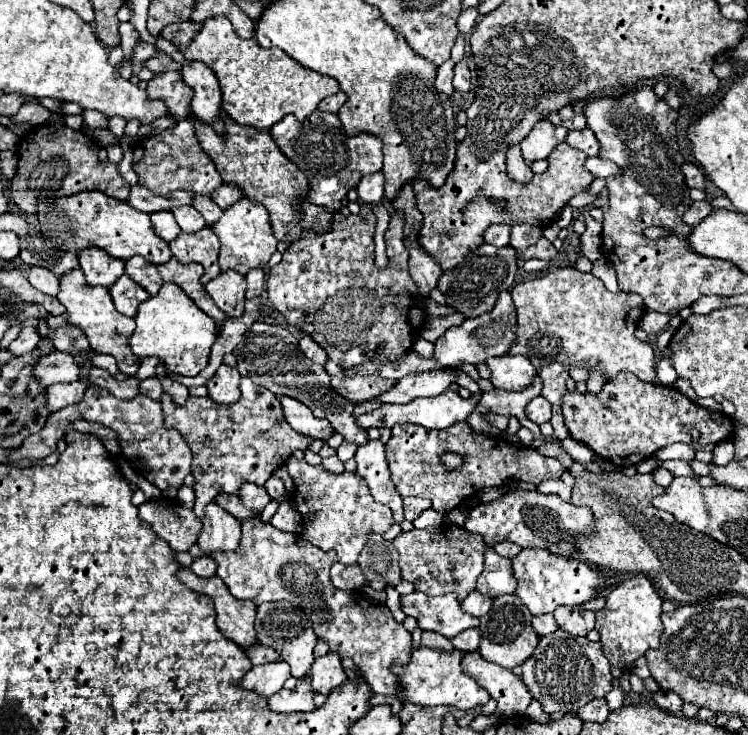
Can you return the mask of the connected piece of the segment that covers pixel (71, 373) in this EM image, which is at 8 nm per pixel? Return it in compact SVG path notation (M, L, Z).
M52 351L34 365L34 375L42 385L54 385L54 383L78 381L82 377L82 371L74 355Z

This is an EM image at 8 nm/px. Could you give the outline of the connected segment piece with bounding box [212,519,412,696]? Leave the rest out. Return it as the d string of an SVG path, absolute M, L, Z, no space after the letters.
M248 519L242 523L238 551L214 553L212 557L218 563L216 575L236 599L250 599L256 605L266 601L300 601L312 617L316 635L326 639L330 651L342 659L352 657L356 661L373 693L395 696L401 690L398 675L390 667L410 661L412 635L392 617L386 605L364 605L370 601L362 593L334 589L328 577L330 567L338 561L334 551L322 551L298 533L284 533L260 519Z

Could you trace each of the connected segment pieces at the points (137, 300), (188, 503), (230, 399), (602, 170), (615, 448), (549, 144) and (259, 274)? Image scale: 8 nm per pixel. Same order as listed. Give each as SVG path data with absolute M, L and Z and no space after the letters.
M122 275L122 277L110 287L110 295L112 295L112 301L114 301L116 309L118 309L122 315L128 315L128 317L134 317L136 311L138 311L138 305L150 297L150 295L148 295L138 283L134 283L128 275Z
M182 485L182 487L178 489L178 503L180 503L182 507L188 507L188 509L194 507L194 491L192 491L192 487Z
M220 365L218 371L214 373L214 377L208 381L208 397L214 399L216 403L236 403L240 399L240 373L234 367L228 365Z
M600 157L588 159L586 167L590 167L590 171L594 171L594 177L610 177L610 175L618 175L620 173L620 167L616 167L616 163L602 161Z
M626 373L616 375L610 379L610 383L604 383L596 395L588 391L566 391L562 397L562 415L572 439L588 445L594 453L618 467L636 465L672 443L690 443L690 427L700 431L698 443L702 447L732 437L732 421L728 415L708 411L692 403L686 395L670 385L662 385L660 389Z
M538 121L534 129L526 135L526 139L522 139L520 143L522 157L526 159L526 163L546 159L550 151L564 141L564 137L566 129L562 125L552 125L550 121Z
M254 269L246 275L246 283L248 283L248 291L246 291L246 299L258 297L264 291L264 277L266 271L264 269Z

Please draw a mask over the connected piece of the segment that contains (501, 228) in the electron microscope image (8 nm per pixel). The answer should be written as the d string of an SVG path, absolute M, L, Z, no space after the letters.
M494 225L484 231L484 243L490 243L494 247L506 247L510 243L510 227L508 225Z

